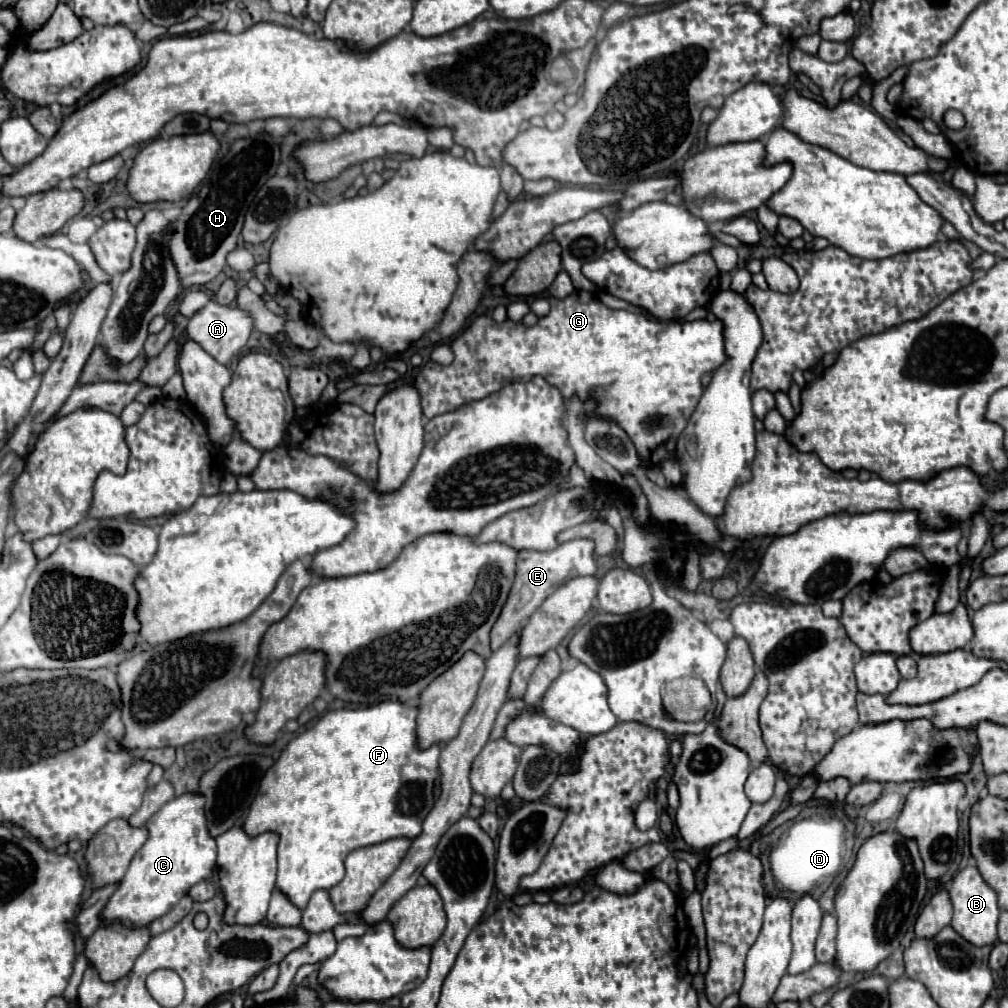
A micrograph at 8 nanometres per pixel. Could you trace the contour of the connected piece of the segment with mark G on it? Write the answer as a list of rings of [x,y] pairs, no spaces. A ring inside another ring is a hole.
[[[575,291],[571,293],[569,297],[565,299],[555,299],[555,297],[549,297],[549,303],[551,303],[551,311],[549,315],[541,317],[537,321],[537,325],[533,327],[525,327],[523,323],[515,323],[511,319],[507,319],[505,323],[495,323],[493,319],[489,317],[477,317],[473,319],[473,323],[451,343],[451,349],[455,353],[455,359],[451,365],[443,367],[439,363],[427,363],[421,373],[417,375],[415,379],[415,387],[421,395],[421,407],[423,407],[423,415],[427,419],[433,419],[435,415],[441,415],[441,413],[447,413],[447,411],[455,411],[459,409],[461,405],[469,403],[469,401],[477,401],[477,399],[483,399],[485,393],[491,395],[493,391],[499,391],[503,387],[503,383],[511,383],[515,379],[529,379],[529,377],[535,377],[535,375],[541,375],[545,381],[549,381],[551,385],[559,387],[559,391],[563,393],[563,397],[573,397],[575,393],[581,397],[581,401],[589,399],[589,397],[595,397],[597,399],[597,415],[599,417],[609,417],[613,419],[615,423],[619,423],[627,435],[631,435],[631,441],[635,443],[637,447],[637,453],[655,453],[659,447],[667,445],[673,441],[673,445],[677,443],[677,437],[681,435],[681,431],[687,427],[687,419],[691,417],[691,413],[695,411],[701,395],[703,395],[703,385],[701,385],[701,377],[707,373],[707,371],[715,371],[719,369],[725,359],[727,359],[727,353],[725,353],[725,343],[723,343],[723,323],[719,319],[715,321],[707,321],[707,319],[697,319],[697,321],[683,321],[683,323],[677,323],[677,321],[659,321],[659,319],[653,319],[649,315],[635,315],[635,313],[629,313],[629,311],[617,311],[617,309],[609,309],[607,305],[603,305],[597,297],[593,297],[593,293],[587,293],[587,291]]]

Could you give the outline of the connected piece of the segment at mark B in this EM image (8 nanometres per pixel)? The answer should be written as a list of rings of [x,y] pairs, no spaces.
[[[967,865],[951,883],[949,889],[955,913],[951,927],[963,935],[969,943],[983,947],[993,945],[997,941],[997,921],[999,921],[999,907],[997,907],[997,893],[985,883],[985,879],[979,875],[979,869],[973,865]]]

